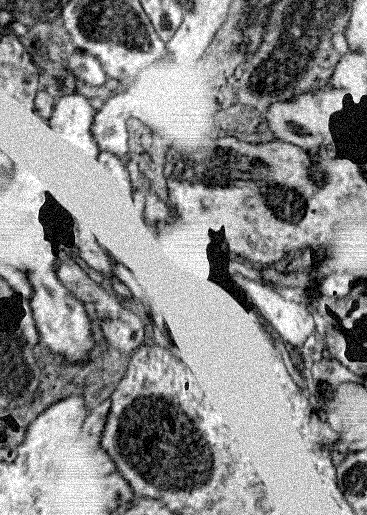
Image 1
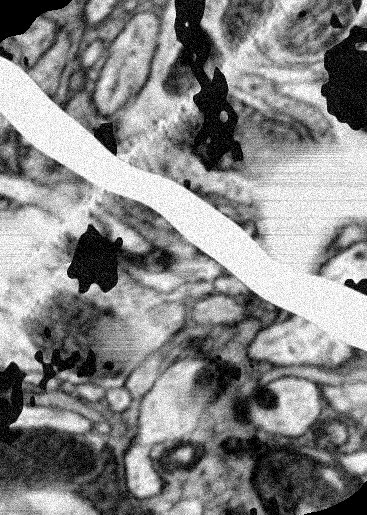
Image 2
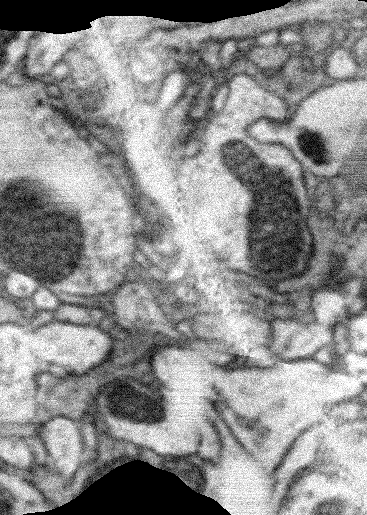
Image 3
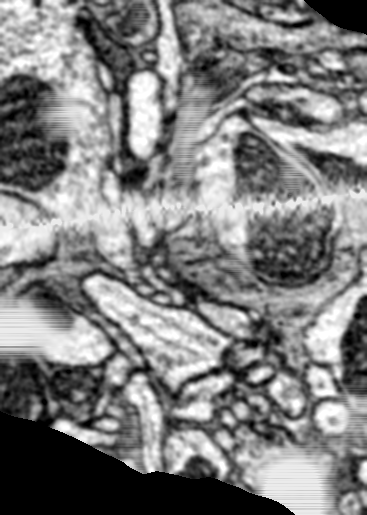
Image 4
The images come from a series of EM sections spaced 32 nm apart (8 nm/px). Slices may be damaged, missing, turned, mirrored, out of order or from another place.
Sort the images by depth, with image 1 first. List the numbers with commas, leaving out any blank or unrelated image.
1, 3, 4, 2

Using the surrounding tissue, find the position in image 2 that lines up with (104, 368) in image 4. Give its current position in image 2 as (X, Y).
(324, 404)

